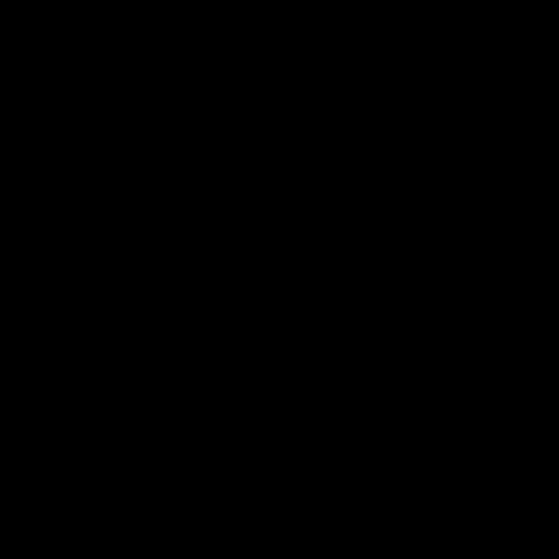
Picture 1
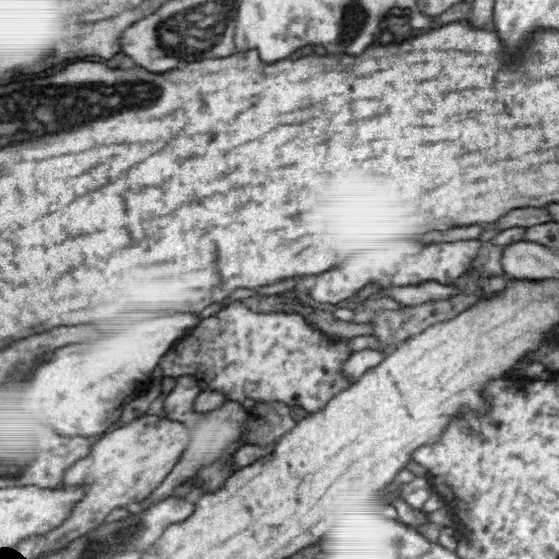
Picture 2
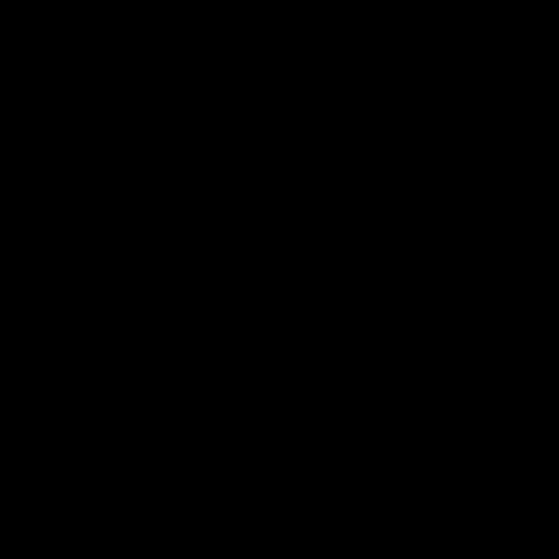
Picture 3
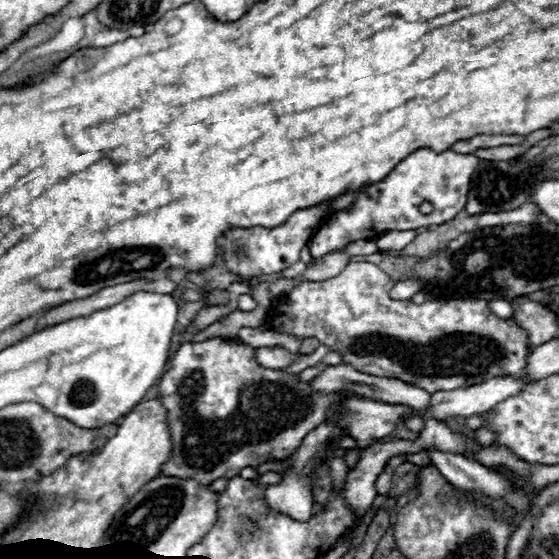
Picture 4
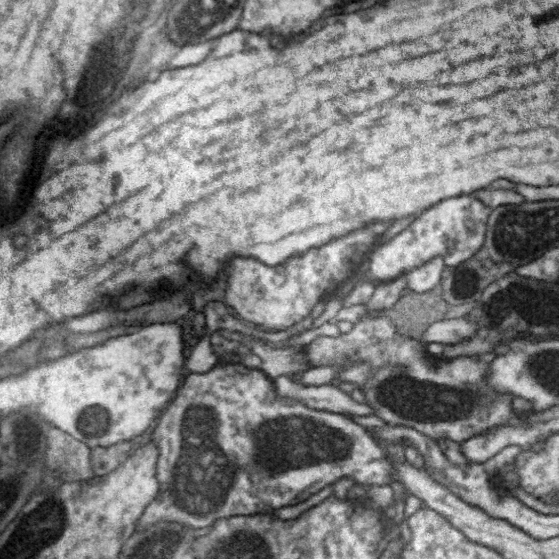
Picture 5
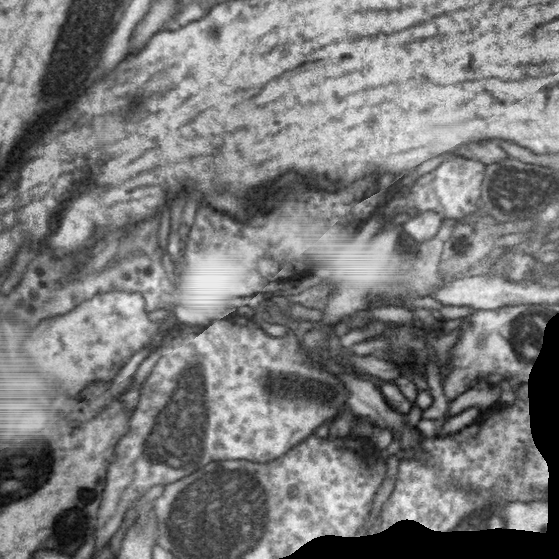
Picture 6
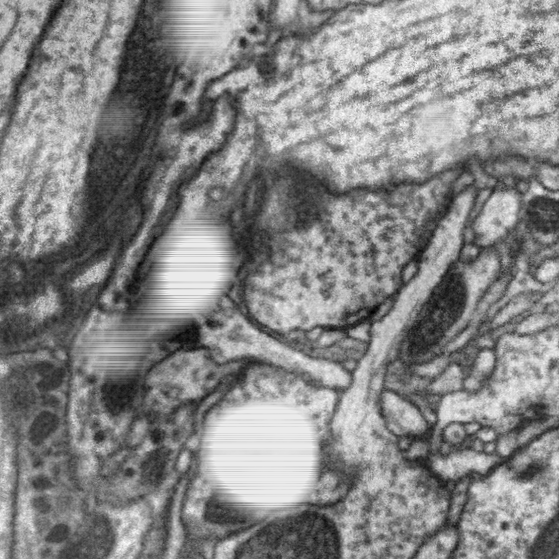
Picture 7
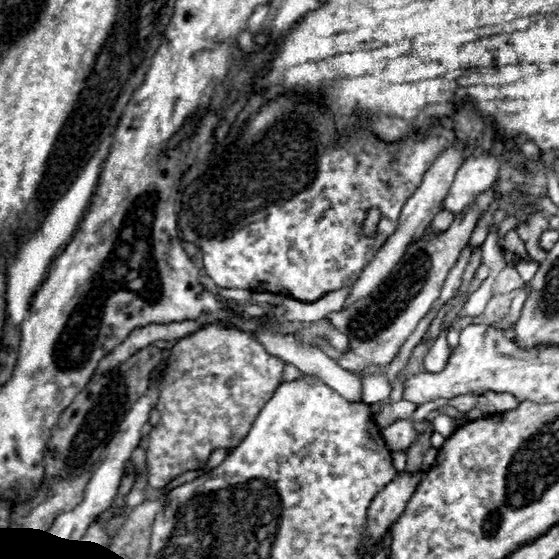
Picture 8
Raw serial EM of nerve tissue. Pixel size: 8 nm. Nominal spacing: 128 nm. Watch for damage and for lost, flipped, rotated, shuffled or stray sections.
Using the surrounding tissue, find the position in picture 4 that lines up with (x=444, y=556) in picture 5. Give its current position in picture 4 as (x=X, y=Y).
(x=443, y=505)

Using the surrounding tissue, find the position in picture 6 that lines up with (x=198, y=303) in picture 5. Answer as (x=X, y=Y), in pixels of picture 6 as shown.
(x=167, y=268)

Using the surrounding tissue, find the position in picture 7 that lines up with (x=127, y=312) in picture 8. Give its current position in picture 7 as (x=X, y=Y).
(x=169, y=354)

